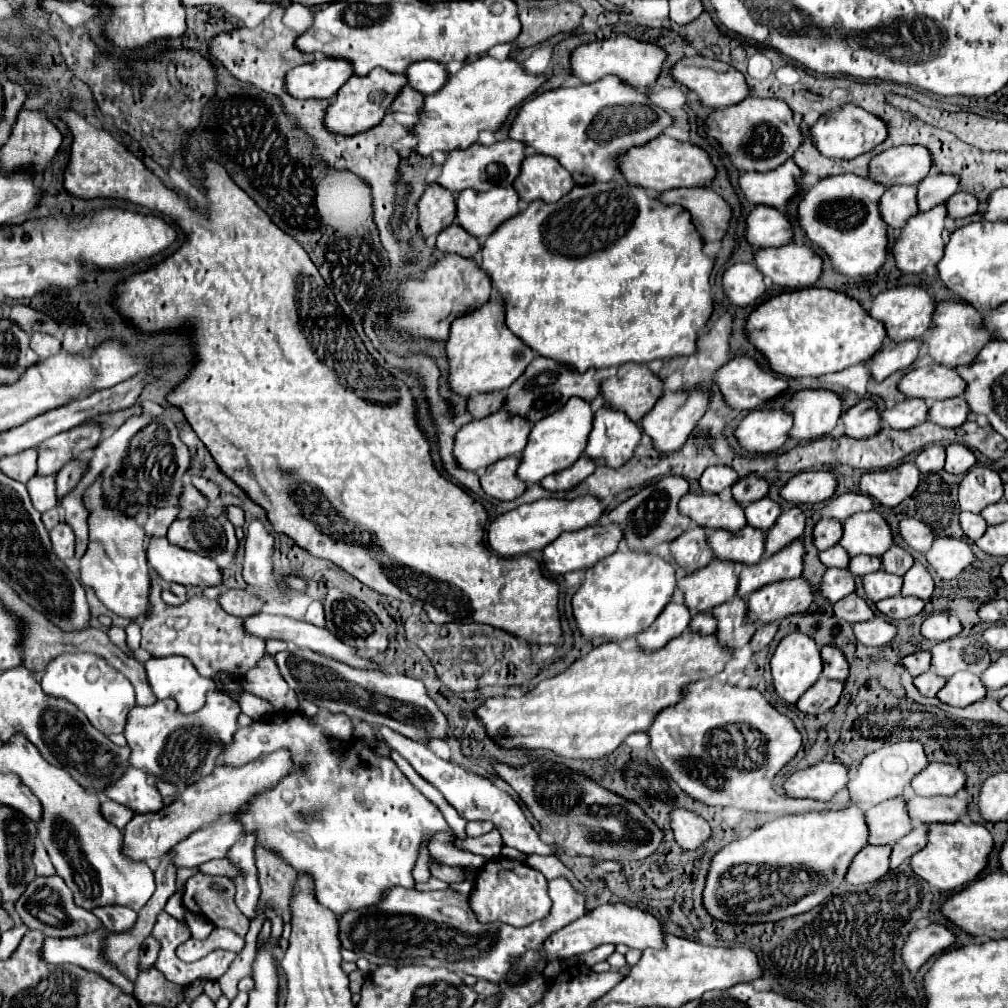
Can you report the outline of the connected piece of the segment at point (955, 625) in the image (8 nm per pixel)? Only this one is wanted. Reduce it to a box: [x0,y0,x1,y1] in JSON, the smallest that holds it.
[921,613,963,641]

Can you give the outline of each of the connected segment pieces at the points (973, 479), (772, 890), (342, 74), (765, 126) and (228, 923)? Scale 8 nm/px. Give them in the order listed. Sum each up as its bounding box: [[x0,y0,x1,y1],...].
[[959,465,1003,513],[703,801,867,923],[287,57,351,99],[707,97,803,171],[183,873,250,937]]

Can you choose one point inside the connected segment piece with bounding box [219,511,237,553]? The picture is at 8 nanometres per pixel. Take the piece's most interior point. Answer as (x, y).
(231, 539)

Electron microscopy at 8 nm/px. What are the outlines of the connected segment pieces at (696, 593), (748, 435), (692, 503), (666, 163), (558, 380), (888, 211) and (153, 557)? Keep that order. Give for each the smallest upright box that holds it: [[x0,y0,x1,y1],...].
[[677,557,737,613],[737,409,793,453],[679,493,747,531],[619,135,717,193],[505,357,601,423],[879,185,919,227],[147,537,223,587]]

